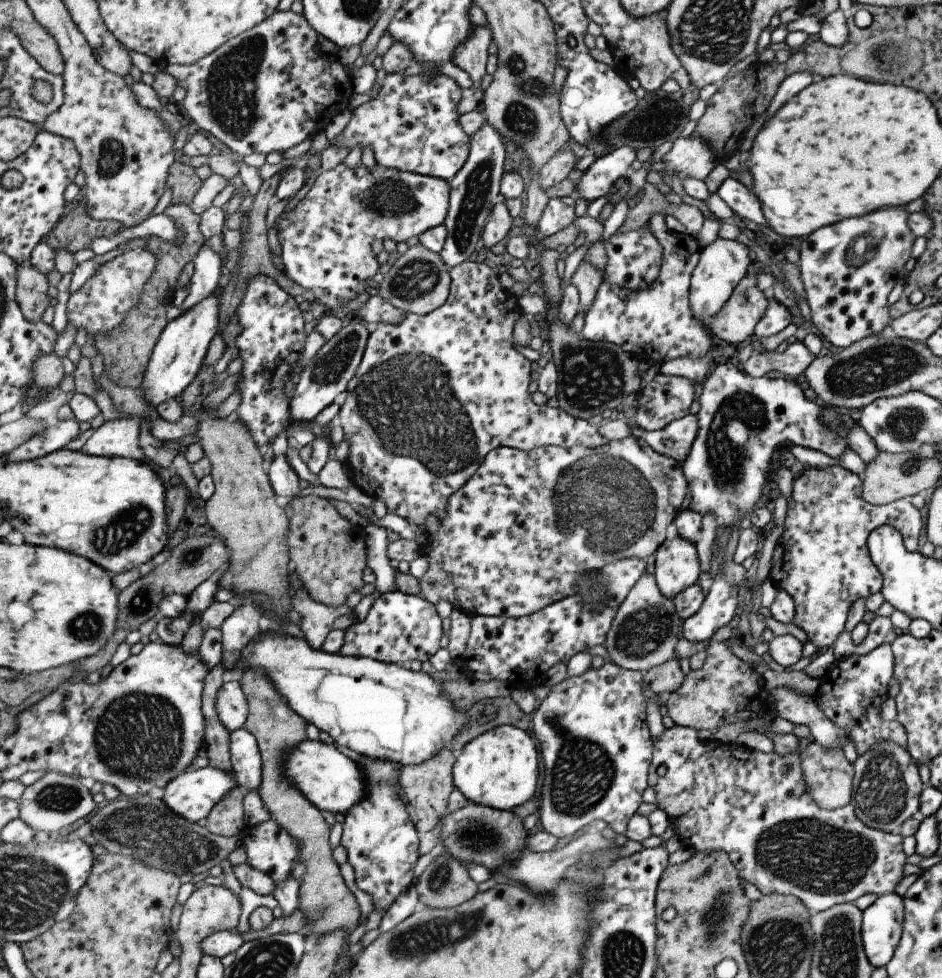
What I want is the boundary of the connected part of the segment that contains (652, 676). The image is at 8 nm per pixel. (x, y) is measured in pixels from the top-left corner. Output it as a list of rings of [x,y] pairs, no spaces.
[[[671,657],[657,666],[649,667],[642,672],[642,680],[651,692],[662,696],[670,694],[670,692],[679,688],[683,680],[678,658]]]

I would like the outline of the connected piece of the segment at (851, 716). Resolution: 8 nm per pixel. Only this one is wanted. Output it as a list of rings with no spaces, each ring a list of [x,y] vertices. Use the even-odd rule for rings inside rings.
[[[882,642],[867,654],[834,659],[826,667],[824,674],[816,673],[819,681],[816,705],[845,736],[853,740],[857,754],[881,741],[879,727],[882,721],[879,719],[879,708],[889,698],[887,682],[892,677],[893,665],[890,644]]]

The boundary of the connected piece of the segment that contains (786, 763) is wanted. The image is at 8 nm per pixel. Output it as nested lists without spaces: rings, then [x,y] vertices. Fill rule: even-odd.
[[[673,725],[670,728],[664,728],[658,738],[651,738],[652,751],[650,763],[648,766],[646,783],[649,788],[655,791],[655,804],[659,810],[664,810],[669,824],[674,826],[674,834],[679,838],[680,842],[686,846],[693,848],[696,852],[701,851],[723,851],[728,854],[731,864],[741,879],[756,886],[762,895],[769,893],[779,893],[791,895],[798,898],[811,912],[824,911],[833,905],[841,903],[853,902],[863,894],[869,892],[879,895],[893,893],[895,886],[899,884],[899,880],[904,877],[903,866],[905,866],[906,856],[901,851],[902,836],[897,833],[886,833],[879,829],[869,828],[864,825],[853,812],[850,804],[839,807],[838,809],[827,810],[816,805],[808,795],[807,789],[802,781],[802,770],[799,766],[800,758],[795,754],[779,755],[775,752],[763,753],[747,749],[741,745],[727,742],[726,744],[712,741],[700,741],[697,739],[697,731],[689,727],[680,727]],[[663,766],[665,772],[659,776],[657,767]]]

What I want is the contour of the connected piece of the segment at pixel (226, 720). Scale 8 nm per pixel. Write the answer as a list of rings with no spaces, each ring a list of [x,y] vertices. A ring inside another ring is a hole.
[[[238,678],[227,679],[218,692],[216,705],[221,722],[231,732],[244,728],[250,704]]]

